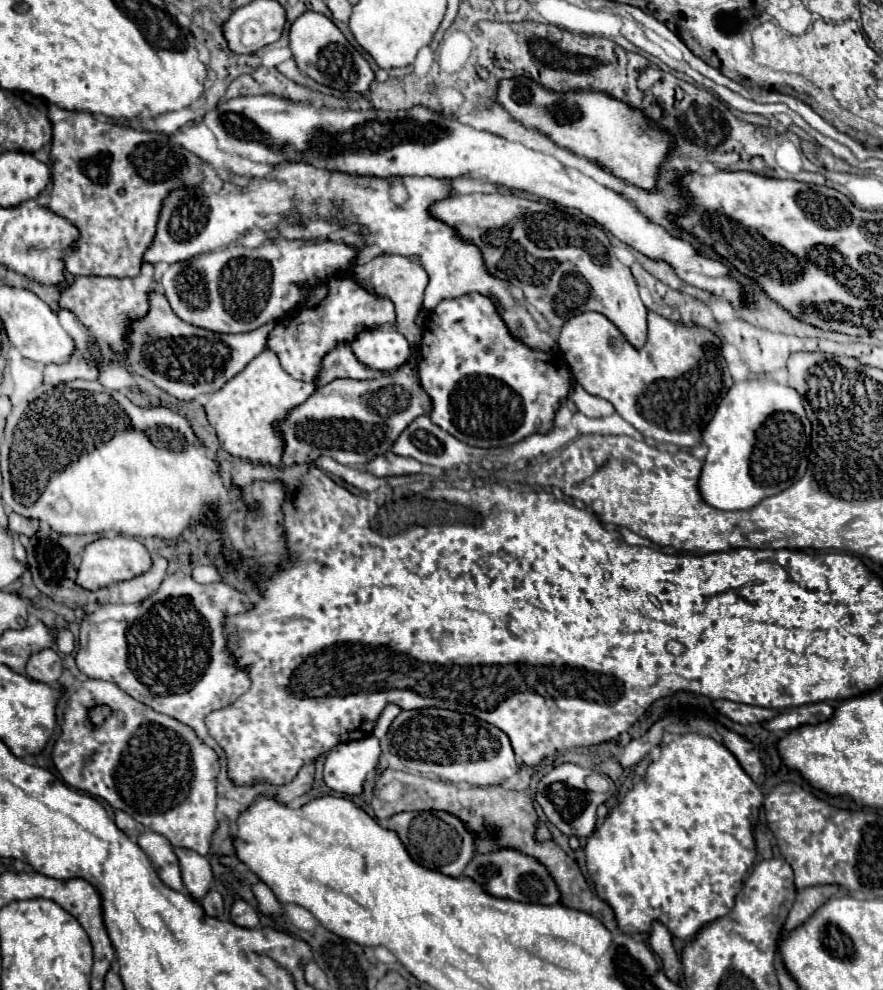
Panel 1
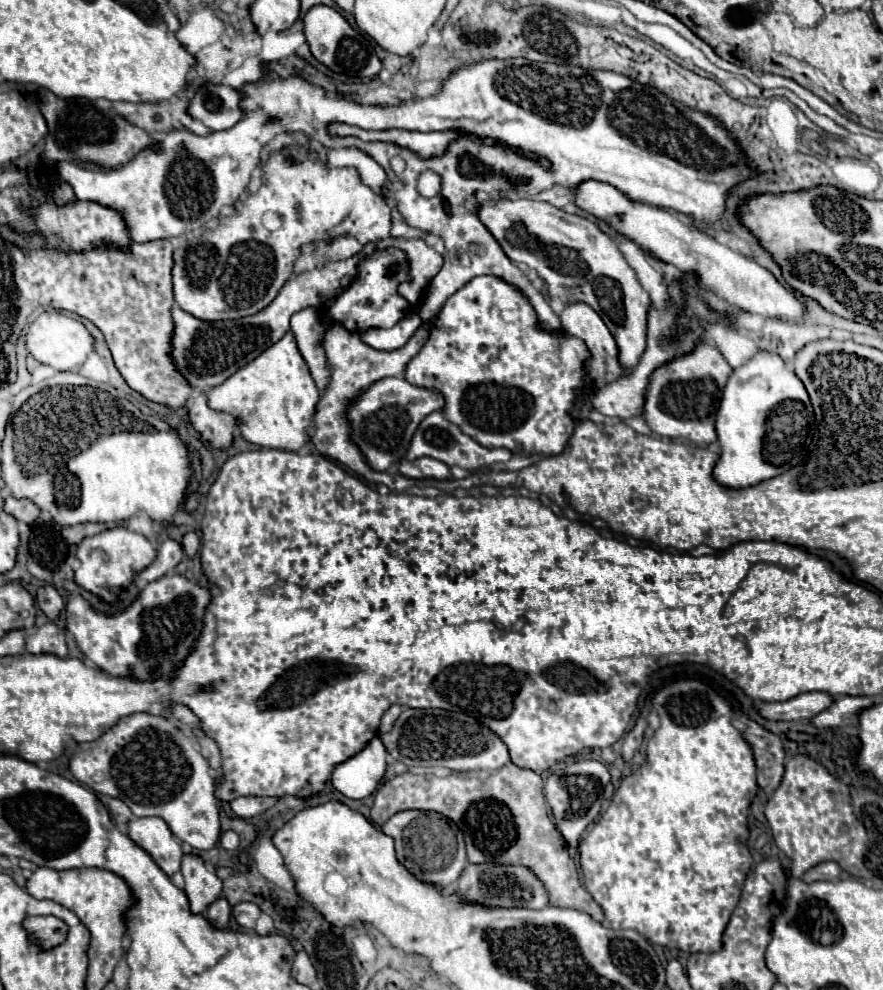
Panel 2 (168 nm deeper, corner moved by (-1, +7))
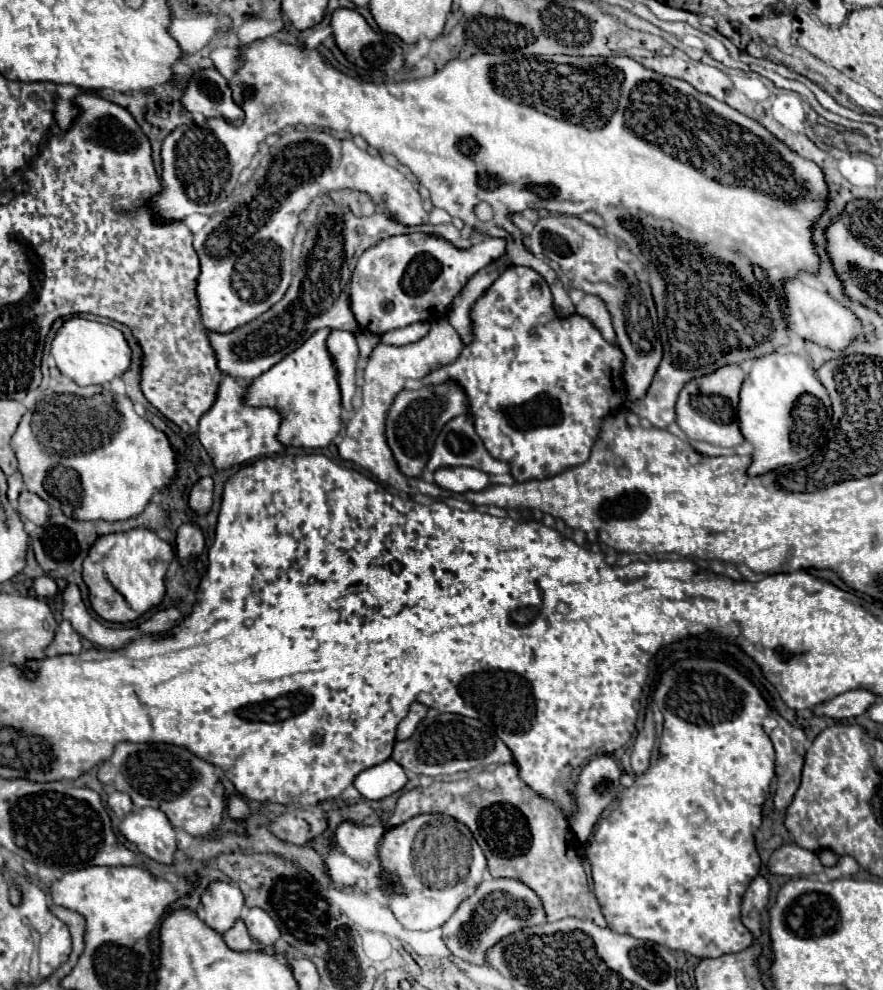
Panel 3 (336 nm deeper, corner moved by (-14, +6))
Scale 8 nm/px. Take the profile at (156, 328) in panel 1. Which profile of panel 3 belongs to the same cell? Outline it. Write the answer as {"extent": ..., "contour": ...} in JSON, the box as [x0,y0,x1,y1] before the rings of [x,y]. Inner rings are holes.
{"extent":[207,197,473,383],"contour":[[[331,197],[313,201],[303,213],[301,221],[305,225],[303,247],[301,247],[303,265],[295,271],[293,283],[287,289],[285,297],[269,311],[265,311],[263,315],[259,315],[257,319],[235,331],[229,333],[207,331],[209,343],[217,357],[217,367],[221,369],[223,375],[235,375],[235,379],[243,379],[245,383],[249,383],[255,377],[259,377],[263,371],[267,371],[271,365],[281,361],[285,355],[289,355],[293,349],[297,349],[317,329],[329,327],[329,329],[345,329],[355,333],[359,325],[349,307],[349,281],[363,251],[367,251],[367,247],[373,247],[381,239],[393,235],[427,233],[427,235],[439,235],[441,239],[455,243],[455,247],[459,249],[467,249],[473,245],[469,239],[461,239],[459,229],[455,229],[453,225],[403,227],[391,221],[389,215],[383,213],[383,209],[377,209],[373,217],[357,219],[351,211],[337,207]]]}

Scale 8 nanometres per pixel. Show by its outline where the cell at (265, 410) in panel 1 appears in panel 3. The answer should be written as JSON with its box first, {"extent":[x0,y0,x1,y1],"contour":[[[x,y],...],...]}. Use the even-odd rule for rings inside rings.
{"extent":[243,329,341,449],"contour":[[[329,329],[315,331],[301,347],[275,363],[269,371],[253,379],[245,391],[243,403],[251,407],[271,407],[279,411],[281,427],[277,439],[283,445],[319,449],[327,447],[341,429],[341,395],[331,355],[325,347]]]}

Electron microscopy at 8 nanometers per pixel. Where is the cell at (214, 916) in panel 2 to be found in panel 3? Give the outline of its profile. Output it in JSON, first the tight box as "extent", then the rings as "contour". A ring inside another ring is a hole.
{"extent":[223,919,255,951],"contour":[[[241,919],[235,921],[235,927],[231,927],[231,931],[223,933],[223,939],[235,951],[247,951],[247,949],[255,947],[251,937],[249,937],[249,931],[247,931],[247,927],[245,927],[245,923]]]}

